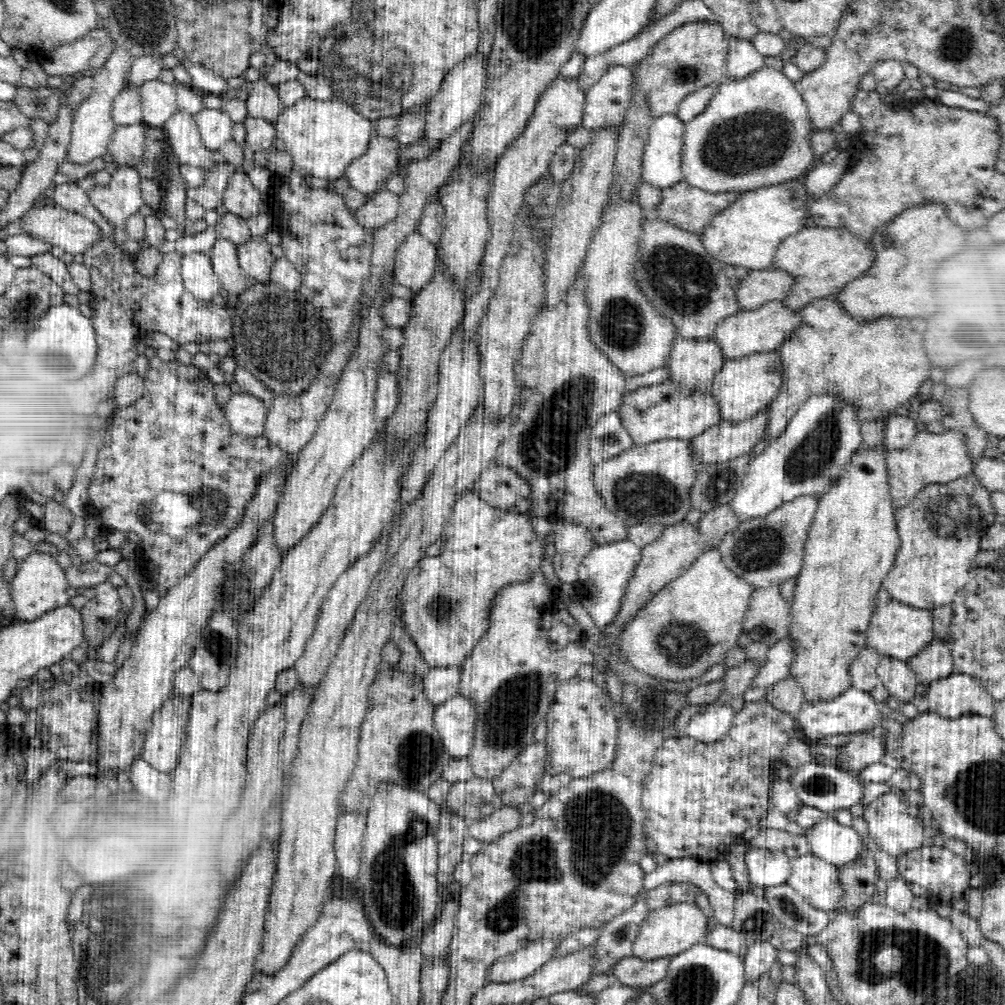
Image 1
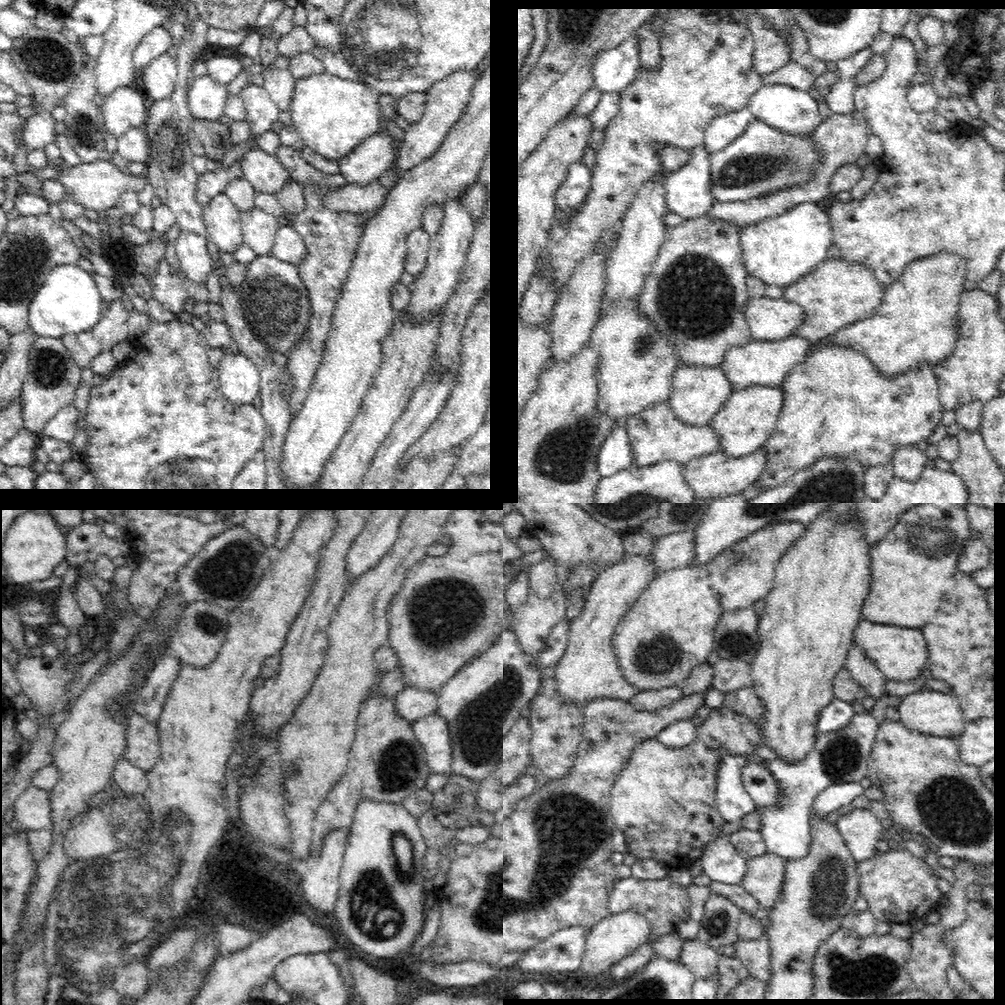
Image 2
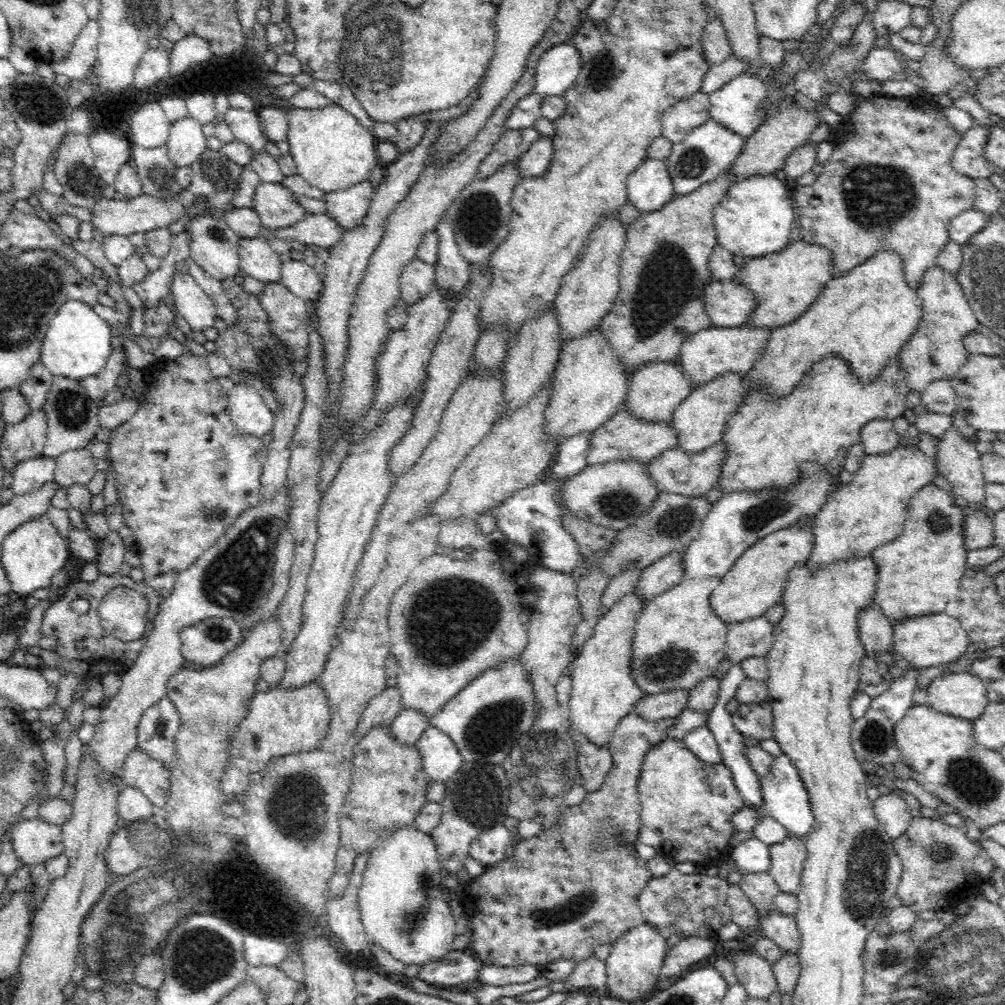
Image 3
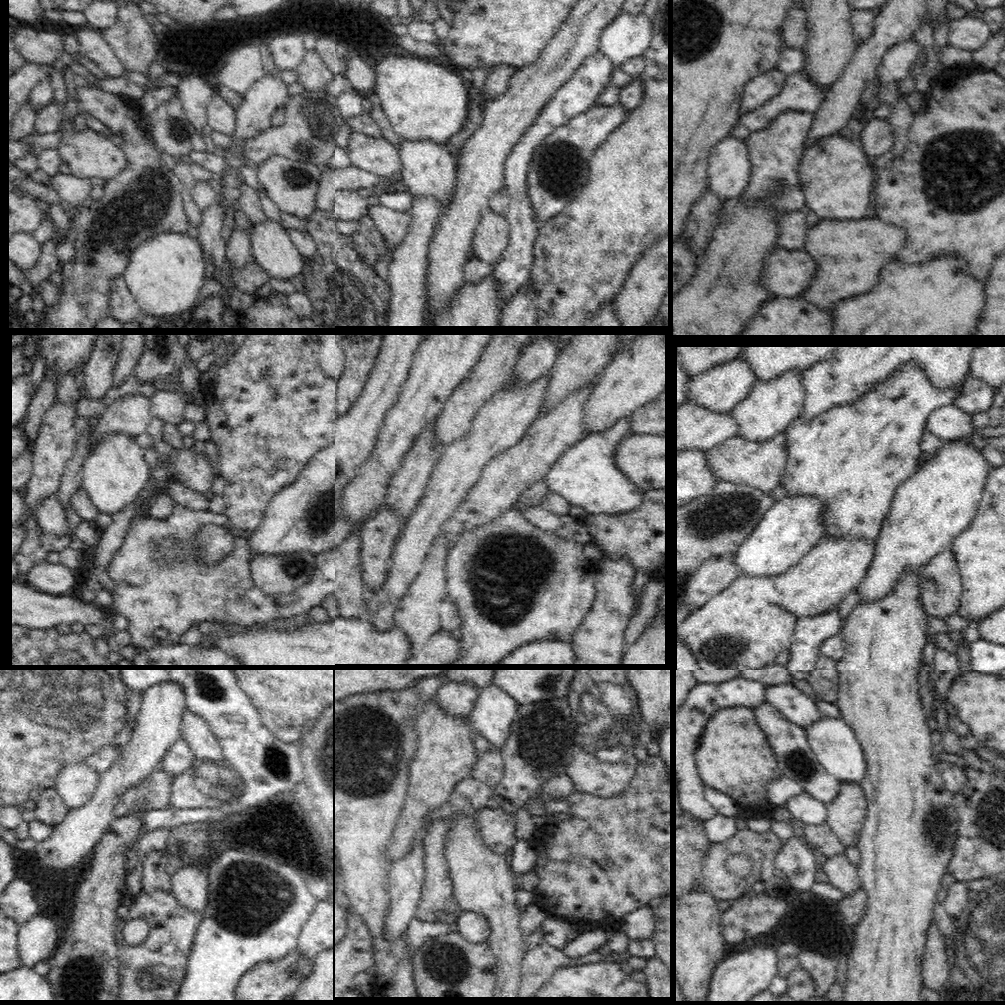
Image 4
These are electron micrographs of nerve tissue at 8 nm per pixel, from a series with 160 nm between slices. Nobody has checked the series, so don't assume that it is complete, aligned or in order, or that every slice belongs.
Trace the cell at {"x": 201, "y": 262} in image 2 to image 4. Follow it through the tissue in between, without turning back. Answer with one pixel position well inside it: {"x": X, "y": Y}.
{"x": 271, "y": 248}

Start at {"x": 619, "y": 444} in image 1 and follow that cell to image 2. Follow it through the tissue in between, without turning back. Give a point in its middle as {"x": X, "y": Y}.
{"x": 614, "y": 455}

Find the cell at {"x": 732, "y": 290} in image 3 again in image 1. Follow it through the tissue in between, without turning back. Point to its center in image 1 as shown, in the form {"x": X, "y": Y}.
{"x": 758, "y": 287}

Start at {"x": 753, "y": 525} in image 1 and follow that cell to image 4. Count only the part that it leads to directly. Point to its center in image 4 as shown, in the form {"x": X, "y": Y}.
{"x": 817, "y": 584}

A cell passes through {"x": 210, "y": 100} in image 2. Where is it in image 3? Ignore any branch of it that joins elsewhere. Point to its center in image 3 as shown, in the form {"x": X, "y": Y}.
{"x": 186, "y": 144}

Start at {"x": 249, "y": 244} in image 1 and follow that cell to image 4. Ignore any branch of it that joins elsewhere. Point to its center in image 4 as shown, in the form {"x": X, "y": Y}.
{"x": 346, "y": 205}

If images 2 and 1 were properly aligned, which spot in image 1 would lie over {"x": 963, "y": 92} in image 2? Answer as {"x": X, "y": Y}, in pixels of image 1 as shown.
{"x": 924, "y": 60}

